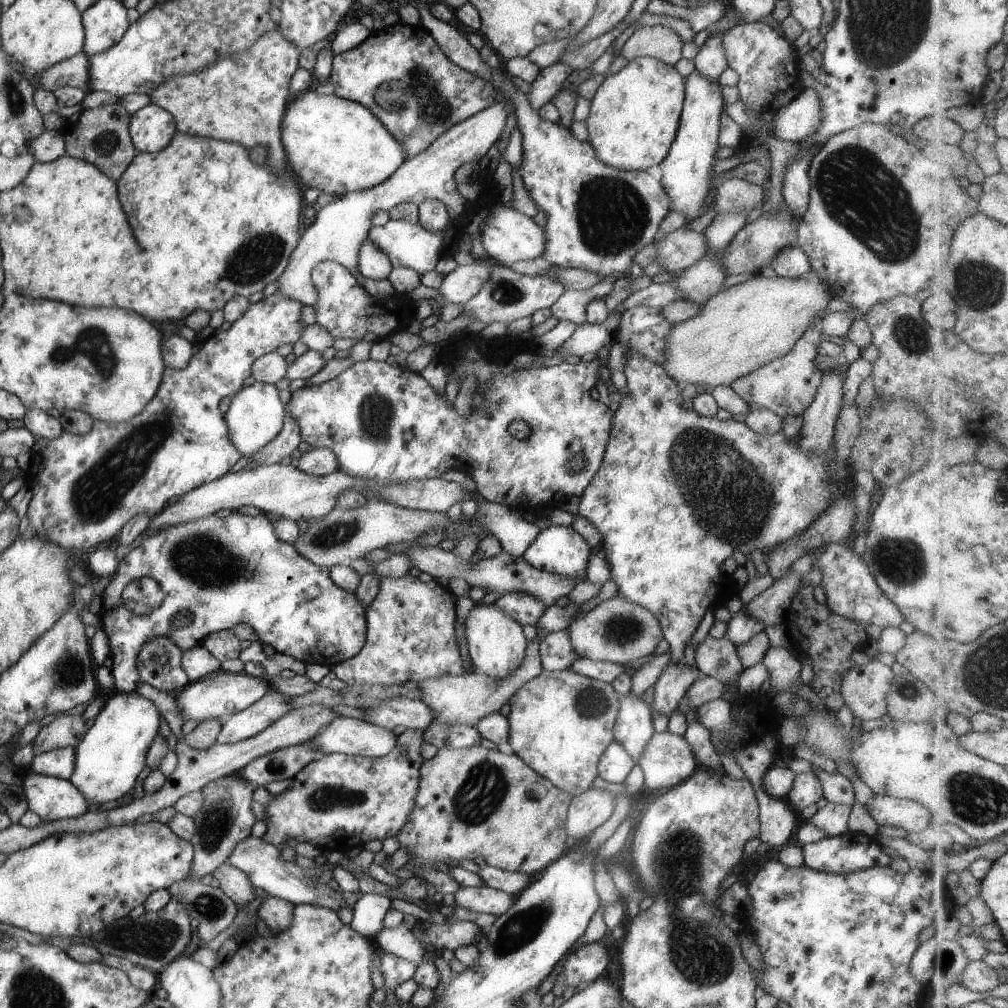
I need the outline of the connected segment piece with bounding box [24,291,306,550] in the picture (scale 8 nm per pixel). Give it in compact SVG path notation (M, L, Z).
M279 291L271 293L266 298L258 302L251 303L247 310L237 319L234 320L228 330L215 331L205 342L200 344L199 350L188 360L187 366L182 369L170 369L165 367L161 377L161 382L155 391L155 394L145 403L139 414L133 415L129 420L121 422L103 422L99 419L94 420L91 425L91 430L88 430L84 435L74 435L66 430L62 430L59 436L54 439L36 439L33 446L30 448L30 464L25 471L24 484L32 492L31 498L26 509L26 517L28 520L29 532L33 532L37 537L41 536L47 542L60 546L62 549L87 550L93 548L99 542L109 542L115 538L115 534L120 531L120 528L134 514L145 513L150 516L156 515L163 507L167 506L167 500L171 496L181 496L191 489L200 487L208 482L218 479L224 475L242 454L232 445L229 440L229 433L224 421L224 414L217 409L217 404L223 396L235 394L243 384L243 380L251 374L251 365L257 358L265 353L275 352L275 349L281 344L297 342L301 331L306 327L299 319L301 308L300 302L286 297Z

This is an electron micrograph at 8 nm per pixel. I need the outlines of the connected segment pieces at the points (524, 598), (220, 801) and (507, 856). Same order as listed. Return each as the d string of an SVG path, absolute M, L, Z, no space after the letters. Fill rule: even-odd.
M521 591L503 593L493 604L505 611L521 626L534 626L547 607L538 598Z
M231 772L207 782L199 790L203 802L201 808L191 817L195 825L195 834L189 840L193 856L188 875L184 878L185 882L194 883L205 874L212 873L224 862L234 844L249 835L251 826L256 821L249 809L251 795L256 787L239 778L236 772Z
M481 745L462 749L441 747L432 758L422 760L419 774L412 812L395 836L400 846L410 850L412 857L408 862L444 869L481 856L487 865L527 876L543 870L565 852L564 822L572 796L531 770L515 753L504 754Z

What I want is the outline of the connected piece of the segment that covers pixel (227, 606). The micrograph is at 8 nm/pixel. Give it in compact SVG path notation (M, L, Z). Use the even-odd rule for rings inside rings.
M231 511L228 516L222 520L213 515L209 515L200 519L190 520L184 523L177 523L172 527L167 527L162 531L156 532L154 535L146 536L138 546L129 550L122 560L117 563L116 572L110 576L110 581L104 588L101 595L101 610L99 612L99 620L103 632L106 634L110 651L111 667L110 671L114 678L114 690L117 693L128 693L135 691L137 684L140 682L139 673L136 670L135 653L139 647L155 637L167 637L178 646L182 652L191 648L194 644L201 644L202 640L212 632L220 630L230 630L232 626L239 623L245 623L250 626L258 636L259 642L271 646L273 650L283 654L289 654L293 658L297 658L299 662L323 664L332 667L342 660L351 658L362 646L365 638L366 624L365 611L363 604L356 599L354 593L341 590L331 579L328 569L316 564L310 563L303 558L290 544L280 541L273 532L271 518L264 513L255 516L244 515ZM311 584L320 588L319 595L312 599L305 596L306 588Z

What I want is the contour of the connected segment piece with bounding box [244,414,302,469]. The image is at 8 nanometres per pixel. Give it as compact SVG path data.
M286 414L282 420L281 430L267 444L247 457L249 462L245 464L244 468L254 469L261 465L279 463L284 456L291 456L291 452L297 448L297 444L301 441L297 423Z

